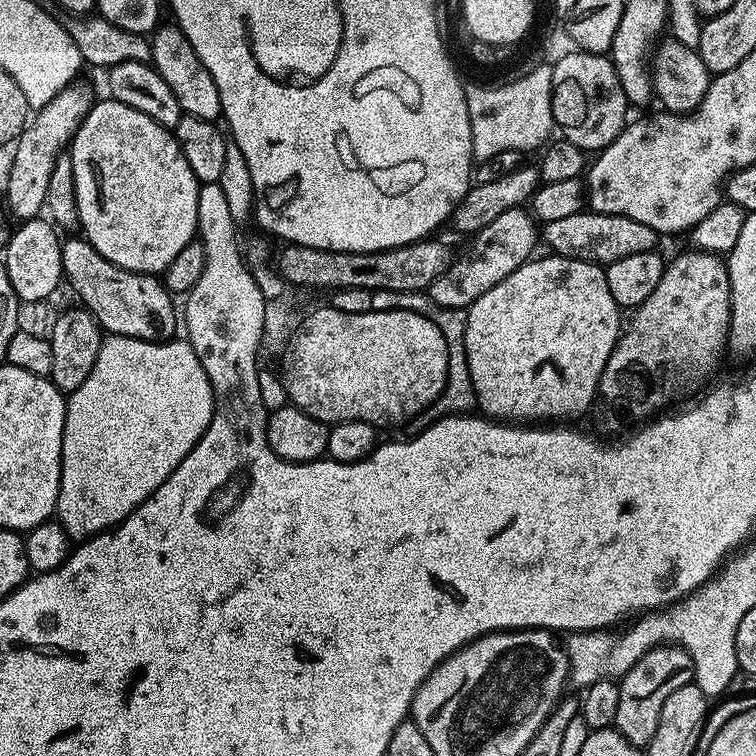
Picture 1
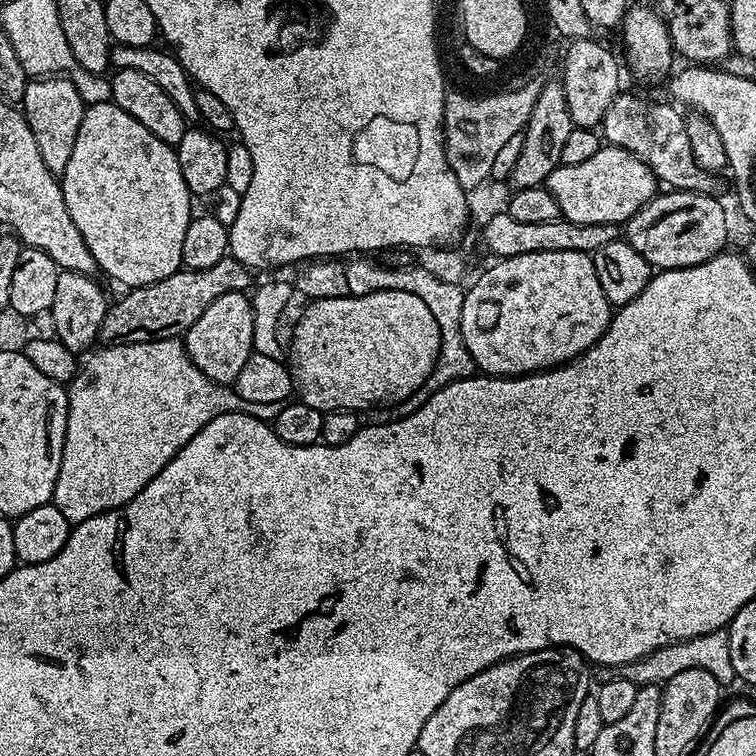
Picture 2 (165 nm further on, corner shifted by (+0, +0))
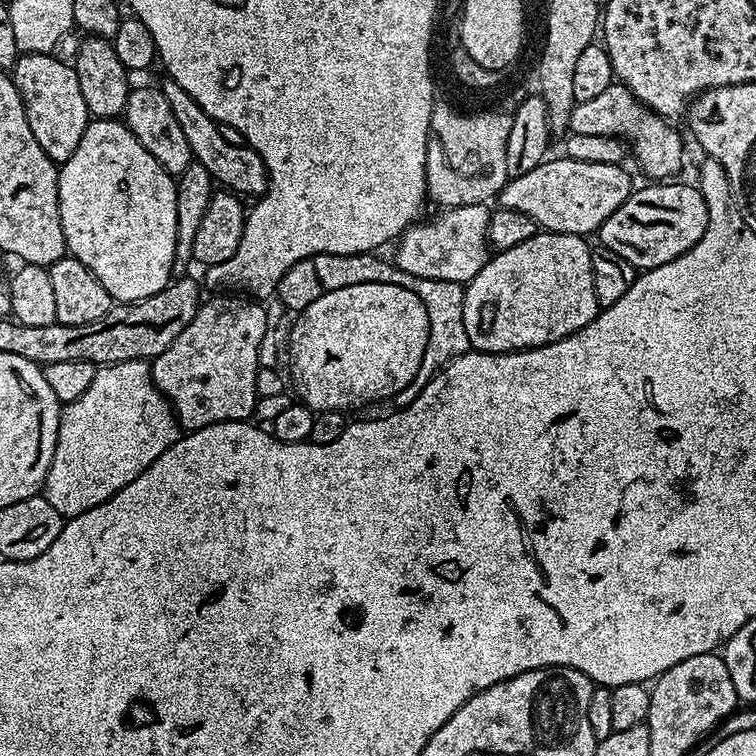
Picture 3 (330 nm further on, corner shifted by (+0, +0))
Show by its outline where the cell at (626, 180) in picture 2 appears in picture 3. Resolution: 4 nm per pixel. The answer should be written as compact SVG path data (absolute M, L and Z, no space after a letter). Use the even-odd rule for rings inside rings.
M567 158L560 160L545 159L544 163L534 166L534 170L521 176L514 176L504 185L498 197L501 208L510 210L522 210L522 214L530 214L534 222L545 232L561 232L562 234L574 234L587 237L588 232L599 233L602 222L626 202L626 198L634 191L634 183L628 177L627 167L619 164L607 164L606 162L578 162Z

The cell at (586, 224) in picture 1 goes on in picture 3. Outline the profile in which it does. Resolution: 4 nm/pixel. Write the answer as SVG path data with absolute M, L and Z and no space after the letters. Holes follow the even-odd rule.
M488 204L458 206L437 211L433 220L421 219L405 230L395 245L397 268L406 270L418 278L430 278L442 282L458 282L467 285L486 266L490 259L488 247Z

